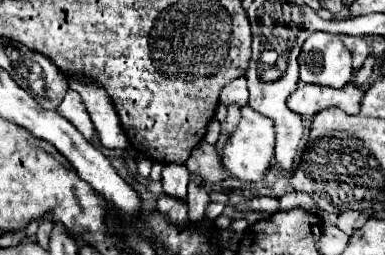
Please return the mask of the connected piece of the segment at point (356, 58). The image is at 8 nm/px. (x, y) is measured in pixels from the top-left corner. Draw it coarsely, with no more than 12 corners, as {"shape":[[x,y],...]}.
{"shape":[[341,35],[353,55],[353,69],[359,69],[369,57],[365,37]]}

